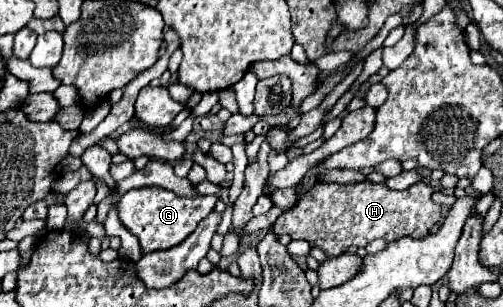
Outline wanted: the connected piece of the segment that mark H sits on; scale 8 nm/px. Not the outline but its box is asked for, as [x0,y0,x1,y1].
[273,181,441,257]

